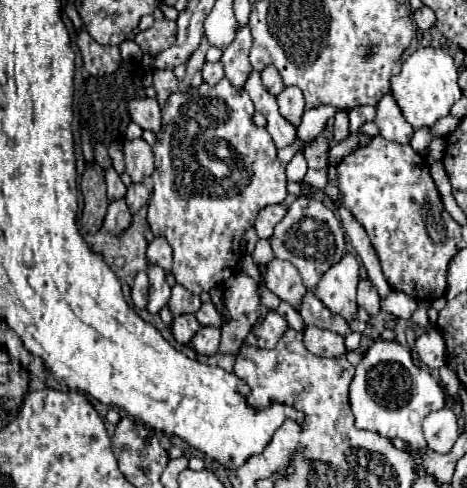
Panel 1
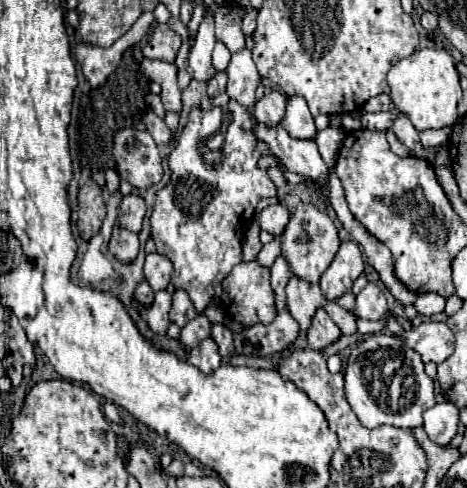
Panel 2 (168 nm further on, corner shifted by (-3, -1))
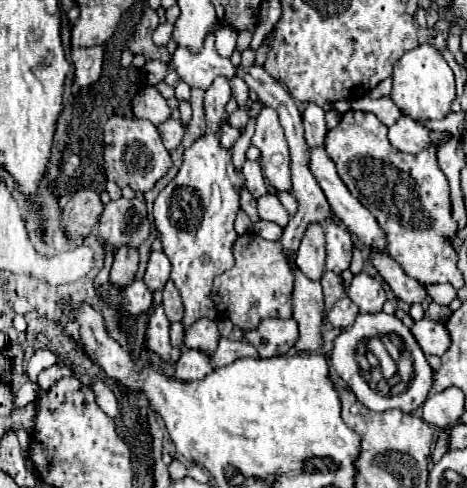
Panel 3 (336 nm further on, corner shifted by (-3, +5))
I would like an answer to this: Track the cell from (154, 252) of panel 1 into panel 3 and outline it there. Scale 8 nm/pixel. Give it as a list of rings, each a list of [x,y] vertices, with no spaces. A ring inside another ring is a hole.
[[[152,251],[150,261],[148,261],[148,269],[144,275],[148,289],[150,291],[164,289],[166,281],[170,279],[170,271],[172,271],[172,263],[168,261],[168,257],[162,251]]]

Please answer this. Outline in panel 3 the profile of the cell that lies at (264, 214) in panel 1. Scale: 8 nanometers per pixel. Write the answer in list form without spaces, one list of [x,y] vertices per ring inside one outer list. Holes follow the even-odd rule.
[[[264,195],[264,197],[258,197],[256,203],[258,203],[258,215],[260,215],[260,219],[278,223],[280,227],[286,227],[286,223],[290,221],[288,211],[282,207],[282,203],[278,201],[276,195]]]

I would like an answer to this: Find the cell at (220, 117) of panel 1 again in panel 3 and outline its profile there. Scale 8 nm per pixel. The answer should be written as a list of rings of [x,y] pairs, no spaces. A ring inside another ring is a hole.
[[[226,121],[220,123],[218,131],[206,131],[200,135],[186,151],[184,151],[184,163],[178,171],[178,175],[160,191],[160,195],[154,201],[154,223],[162,239],[162,251],[172,263],[172,273],[170,279],[178,287],[182,301],[184,301],[184,327],[190,327],[198,317],[210,317],[216,319],[216,309],[210,297],[212,291],[212,281],[230,265],[234,265],[234,253],[232,245],[238,239],[238,233],[234,231],[234,219],[236,213],[240,211],[240,189],[246,187],[246,179],[240,169],[234,169],[232,163],[232,151],[222,147],[222,127]]]

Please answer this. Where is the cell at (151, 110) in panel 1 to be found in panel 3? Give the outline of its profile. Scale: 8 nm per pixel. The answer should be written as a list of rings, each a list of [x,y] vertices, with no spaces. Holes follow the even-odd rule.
[[[166,119],[164,123],[158,125],[158,133],[162,137],[162,143],[168,151],[176,149],[178,143],[182,141],[182,135],[184,135],[184,125],[180,121],[174,121],[174,119]]]

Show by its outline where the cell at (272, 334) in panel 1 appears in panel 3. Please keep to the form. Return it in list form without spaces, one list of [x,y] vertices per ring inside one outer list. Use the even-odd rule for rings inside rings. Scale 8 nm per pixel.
[[[262,319],[256,329],[244,333],[244,339],[256,347],[260,357],[286,355],[298,339],[298,323],[290,319]]]

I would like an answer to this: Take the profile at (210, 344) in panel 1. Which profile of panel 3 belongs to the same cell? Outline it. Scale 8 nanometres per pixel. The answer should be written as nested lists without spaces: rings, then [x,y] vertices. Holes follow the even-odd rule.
[[[184,349],[176,363],[174,377],[182,379],[182,381],[192,381],[192,379],[202,379],[210,371],[212,371],[210,355],[206,355],[204,351],[198,351],[198,349]]]

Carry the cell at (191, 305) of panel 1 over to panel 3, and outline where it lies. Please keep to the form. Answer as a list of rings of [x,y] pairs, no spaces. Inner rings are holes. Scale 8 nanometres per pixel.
[[[172,281],[166,283],[164,287],[164,311],[166,311],[166,317],[170,321],[182,321],[182,315],[184,315],[184,305],[182,305],[182,297],[180,297],[180,291],[176,289],[176,285]]]

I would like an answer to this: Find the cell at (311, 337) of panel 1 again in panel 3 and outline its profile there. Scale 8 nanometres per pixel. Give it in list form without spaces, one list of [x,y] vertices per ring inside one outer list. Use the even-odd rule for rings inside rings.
[[[326,271],[326,273],[322,275],[320,283],[322,283],[322,287],[324,287],[324,303],[326,303],[326,307],[324,307],[324,323],[326,323],[328,311],[332,309],[334,301],[338,301],[342,295],[346,295],[346,289],[344,289],[344,285],[342,285],[342,277],[340,277],[340,275],[334,275],[334,273],[330,273],[330,271]]]

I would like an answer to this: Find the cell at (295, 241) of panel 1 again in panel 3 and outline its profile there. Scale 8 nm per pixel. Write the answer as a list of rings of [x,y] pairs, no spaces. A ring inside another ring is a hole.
[[[310,223],[304,231],[296,265],[308,279],[320,279],[326,261],[326,231],[322,223]]]

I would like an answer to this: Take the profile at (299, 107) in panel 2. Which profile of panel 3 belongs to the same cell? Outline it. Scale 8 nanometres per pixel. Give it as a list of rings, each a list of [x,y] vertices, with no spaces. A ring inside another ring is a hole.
[[[308,103],[308,107],[302,113],[302,123],[304,123],[304,137],[310,147],[314,145],[324,145],[326,139],[326,121],[324,121],[324,111],[320,105]]]

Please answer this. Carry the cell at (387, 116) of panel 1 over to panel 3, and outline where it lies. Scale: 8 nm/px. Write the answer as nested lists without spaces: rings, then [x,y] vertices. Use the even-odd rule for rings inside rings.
[[[402,115],[390,129],[388,129],[388,139],[394,149],[402,153],[420,153],[432,143],[448,141],[446,133],[434,133],[426,127],[422,127],[418,121],[414,121],[408,115]]]

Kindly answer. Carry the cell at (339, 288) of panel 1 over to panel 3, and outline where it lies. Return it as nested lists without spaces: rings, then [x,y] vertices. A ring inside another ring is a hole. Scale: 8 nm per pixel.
[[[342,223],[326,225],[326,269],[340,275],[350,267],[354,241]]]

